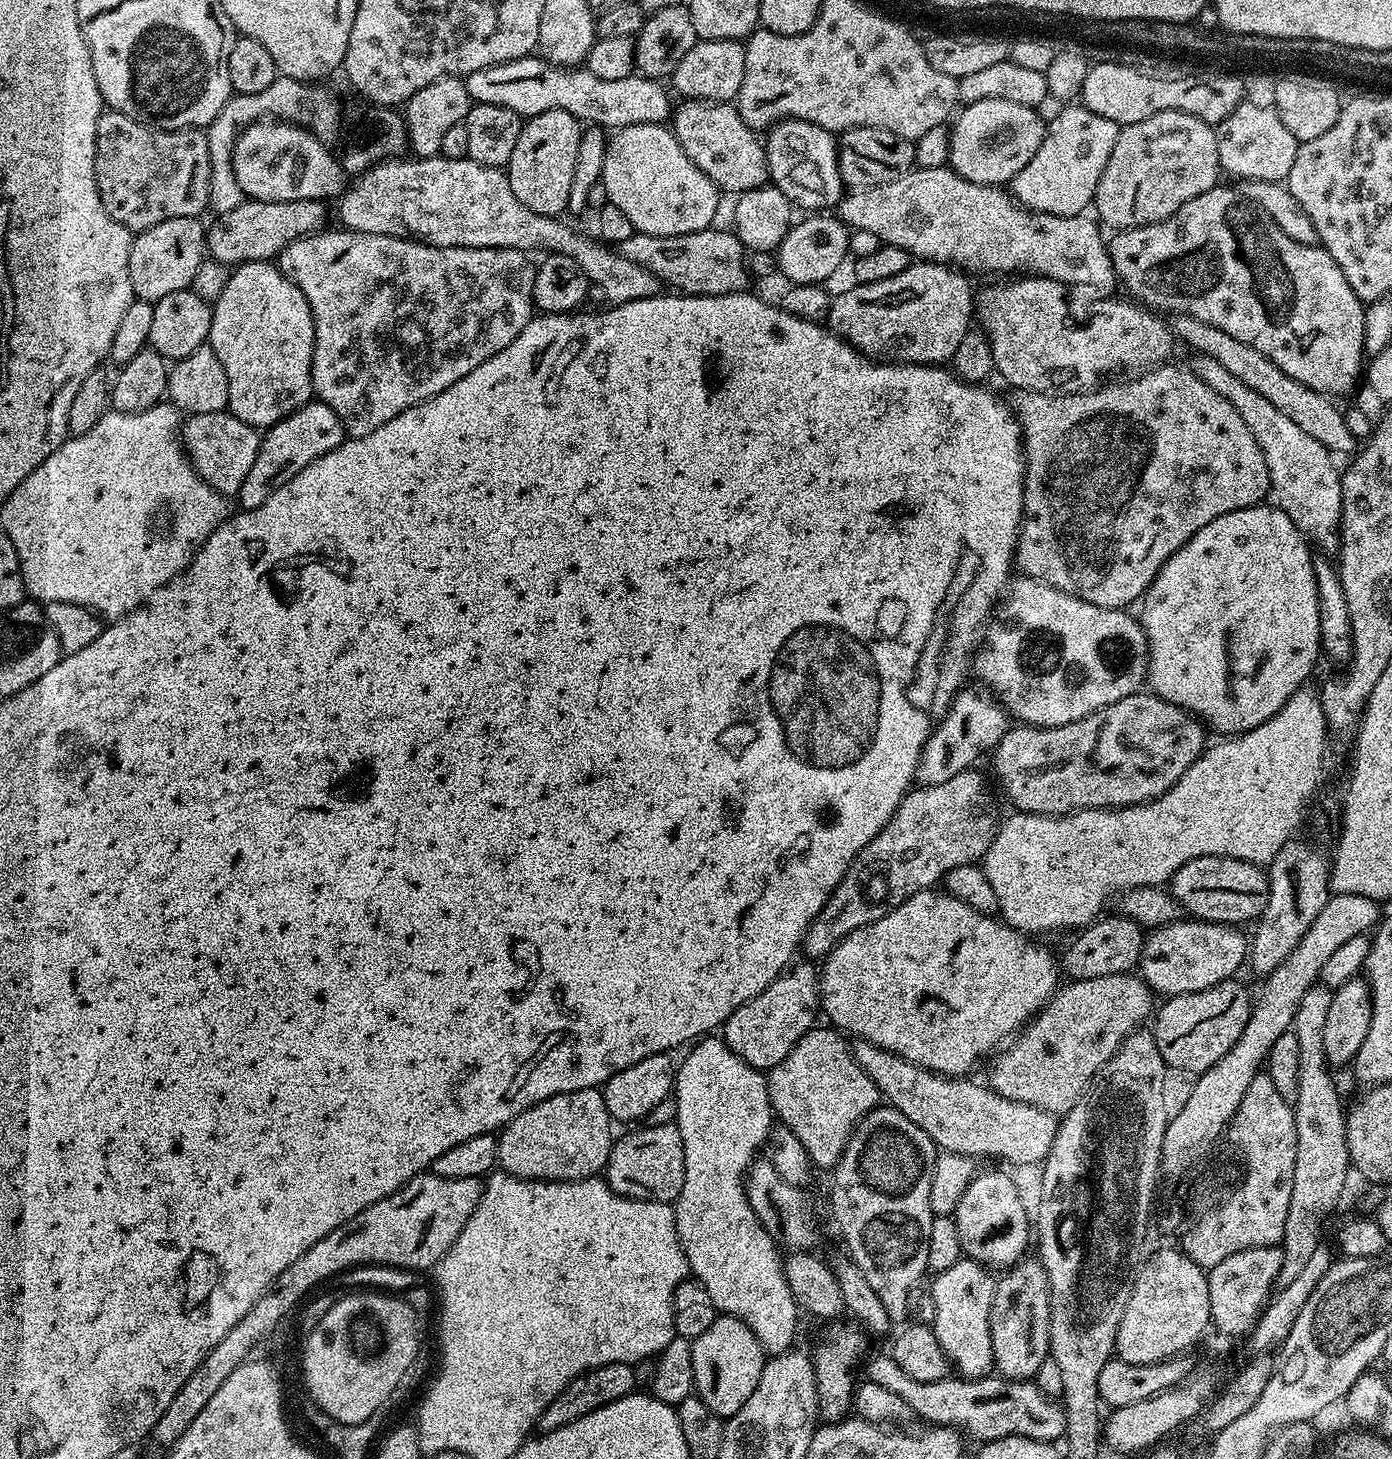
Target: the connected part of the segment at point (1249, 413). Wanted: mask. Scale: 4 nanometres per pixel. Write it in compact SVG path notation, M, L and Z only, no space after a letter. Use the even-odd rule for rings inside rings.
M1199 354L1191 358L1193 360L1190 368L1197 378L1206 382L1210 390L1222 394L1222 398L1226 398L1226 402L1230 402L1230 406L1234 406L1234 410L1242 414L1242 420L1246 422L1246 426L1250 426L1250 434L1254 434L1266 458L1266 466L1270 470L1271 499L1321 553L1339 553L1342 472L1339 467L1336 469L1336 464L1332 461L1335 460L1333 453L1329 452L1326 446L1322 446L1318 438L1310 438L1310 434L1306 434L1306 430L1302 430L1298 422L1290 422L1290 418L1286 418L1286 414L1282 414L1282 410L1278 410L1274 402L1262 398L1258 390L1250 390L1250 386L1246 386L1242 378L1230 374L1230 370L1222 366L1222 362Z

